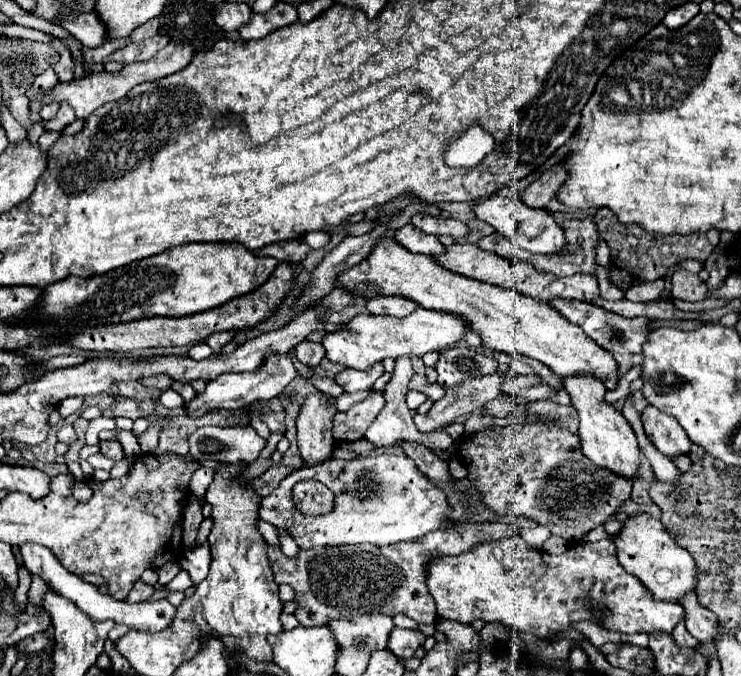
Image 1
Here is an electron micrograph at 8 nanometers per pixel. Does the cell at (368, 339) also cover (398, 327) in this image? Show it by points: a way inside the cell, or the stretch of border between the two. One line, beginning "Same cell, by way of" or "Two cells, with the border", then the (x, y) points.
Same cell, by way of (367, 333)

